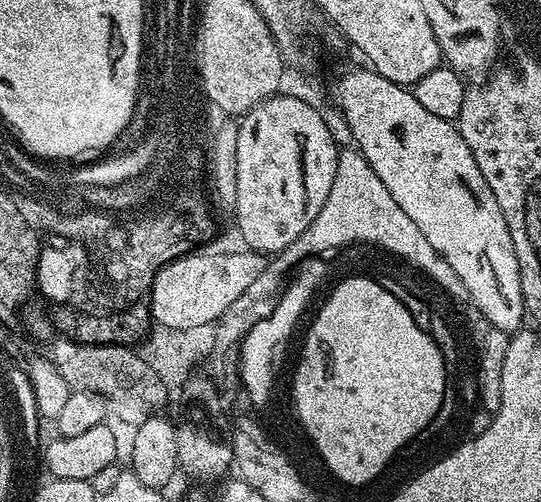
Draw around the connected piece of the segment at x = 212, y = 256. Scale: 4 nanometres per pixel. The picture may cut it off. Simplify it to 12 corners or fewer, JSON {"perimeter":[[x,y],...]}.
{"perimeter":[[196,250],[153,280],[151,319],[218,319],[262,274],[251,250]]}

